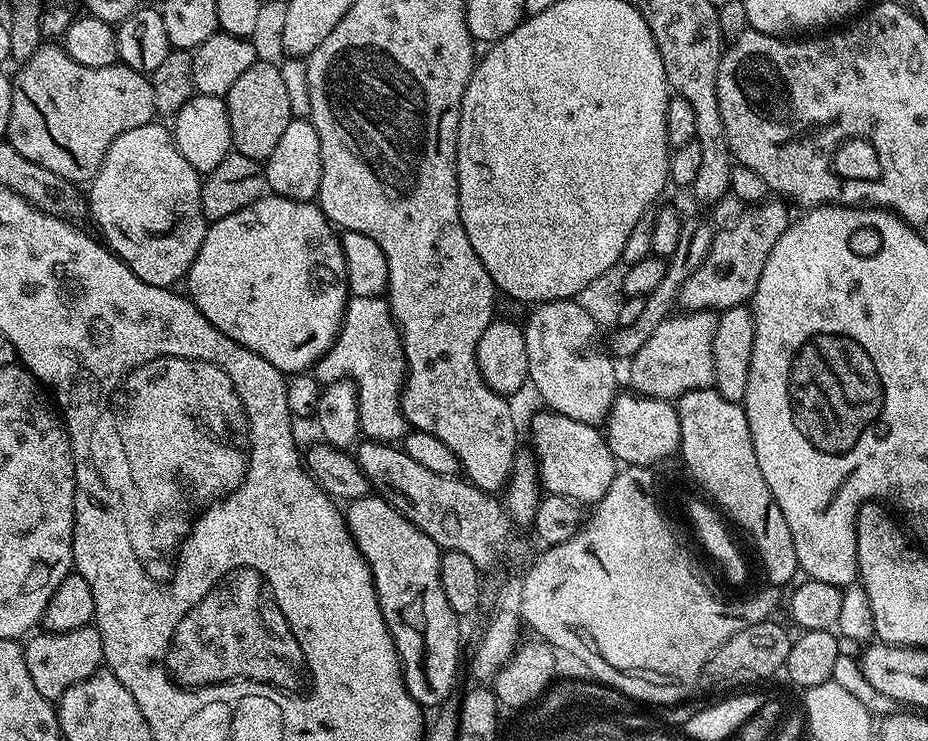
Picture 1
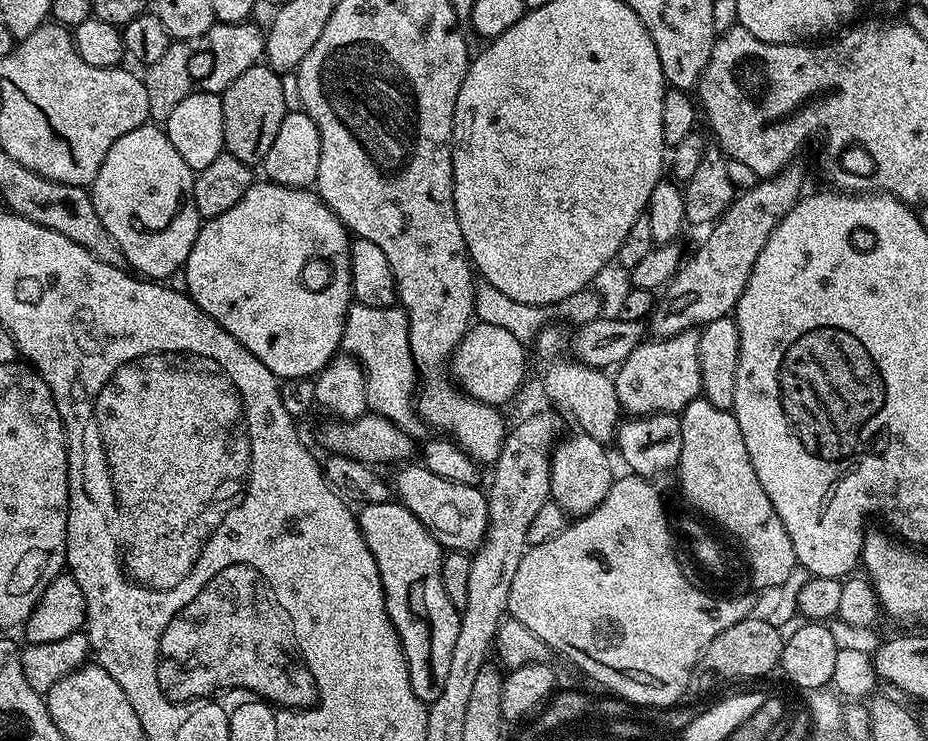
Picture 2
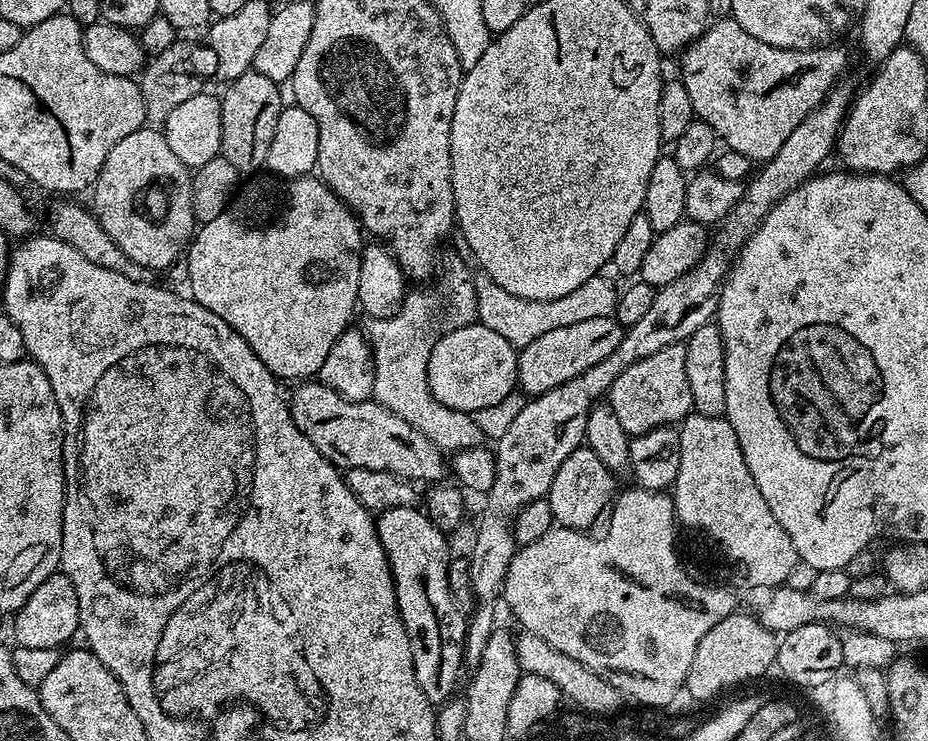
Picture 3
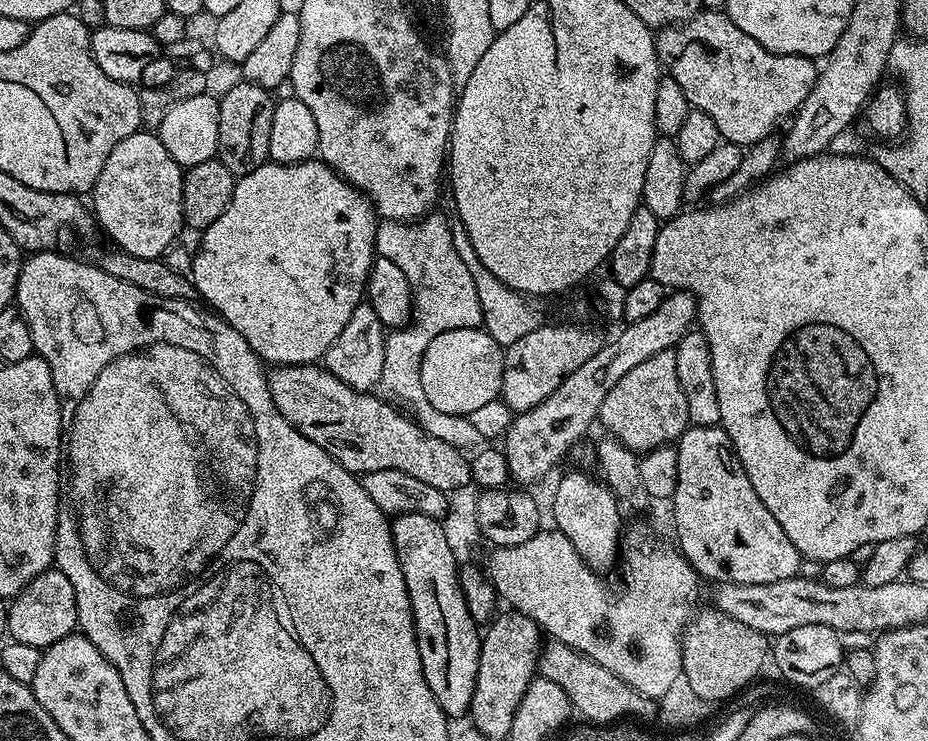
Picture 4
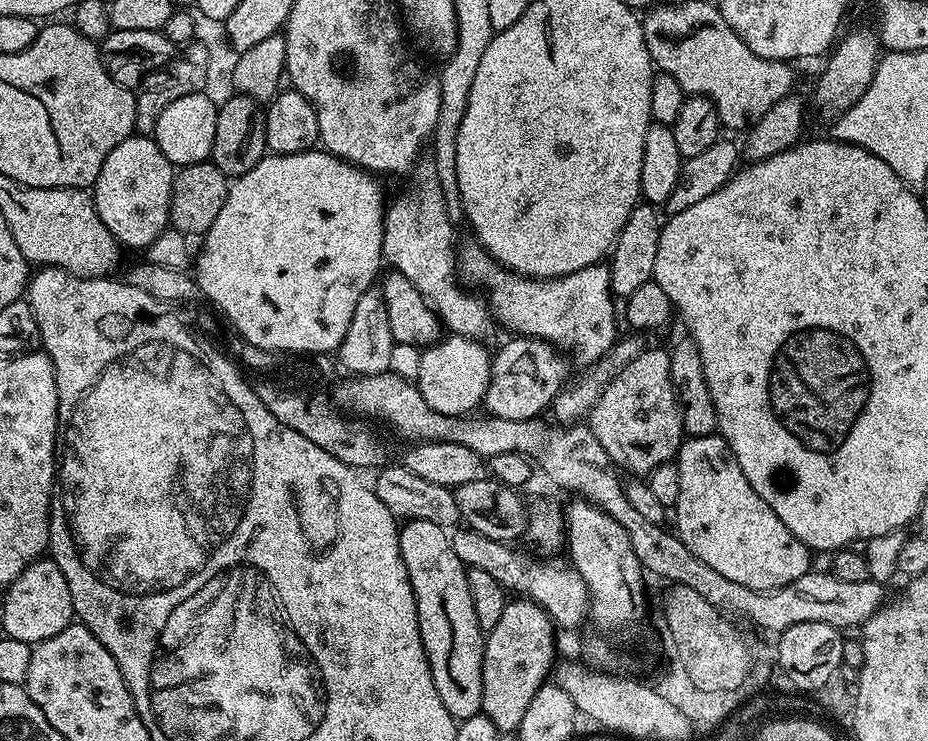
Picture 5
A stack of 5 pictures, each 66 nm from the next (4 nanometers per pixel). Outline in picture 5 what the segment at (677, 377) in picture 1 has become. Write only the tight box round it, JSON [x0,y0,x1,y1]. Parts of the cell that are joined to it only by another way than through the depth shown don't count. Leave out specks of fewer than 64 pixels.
[586,347,686,478]

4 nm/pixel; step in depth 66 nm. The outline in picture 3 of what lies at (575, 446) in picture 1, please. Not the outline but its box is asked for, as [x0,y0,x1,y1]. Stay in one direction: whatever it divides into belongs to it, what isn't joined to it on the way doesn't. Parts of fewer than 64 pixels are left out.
[546,446,617,529]

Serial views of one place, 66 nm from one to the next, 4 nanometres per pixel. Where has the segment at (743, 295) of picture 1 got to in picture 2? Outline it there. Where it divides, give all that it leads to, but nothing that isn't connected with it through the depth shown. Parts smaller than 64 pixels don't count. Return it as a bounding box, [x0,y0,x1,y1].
[650,162,805,338]

